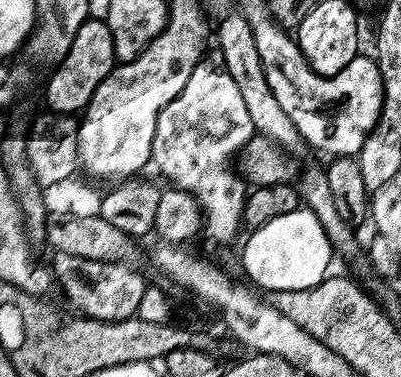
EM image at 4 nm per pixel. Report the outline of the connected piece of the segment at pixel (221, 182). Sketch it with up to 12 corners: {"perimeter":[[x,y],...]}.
{"perimeter":[[197,63],[155,121],[152,166],[237,235],[254,134],[229,70]]}

